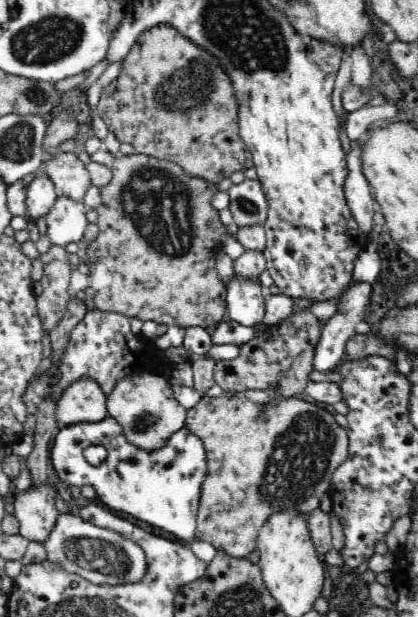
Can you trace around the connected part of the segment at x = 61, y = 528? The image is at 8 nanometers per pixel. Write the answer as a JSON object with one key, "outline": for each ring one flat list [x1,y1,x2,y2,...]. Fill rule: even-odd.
{"outline":[[61,513,57,517,48,537,42,543,50,562,97,586,135,584,141,582,148,572,147,556,141,545,111,528,97,526,70,513]]}

